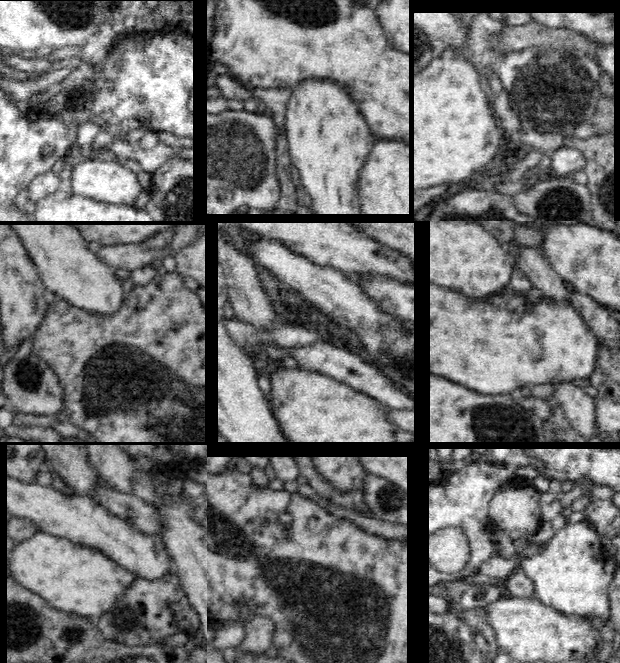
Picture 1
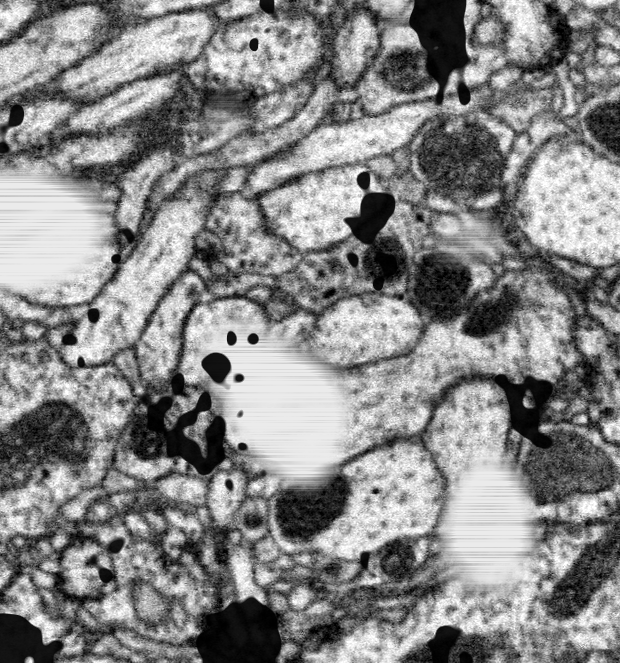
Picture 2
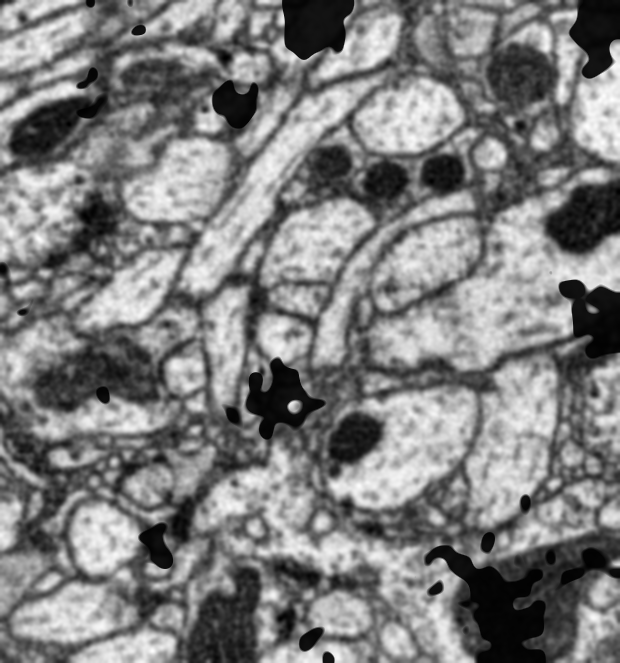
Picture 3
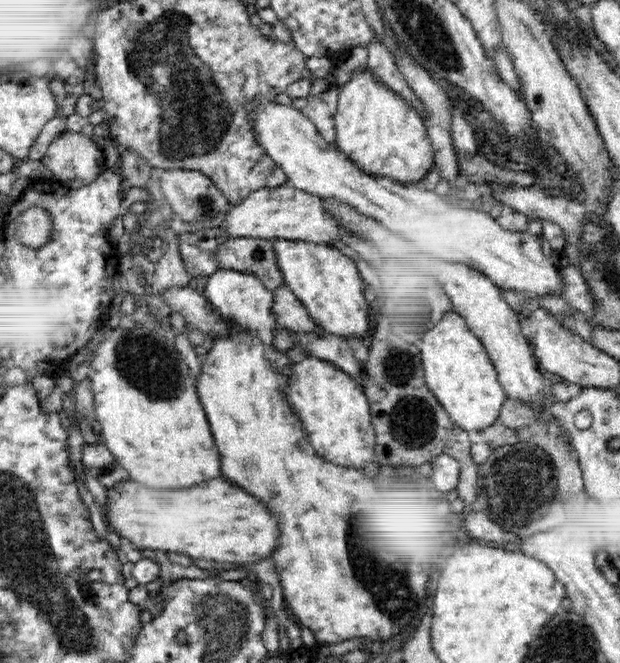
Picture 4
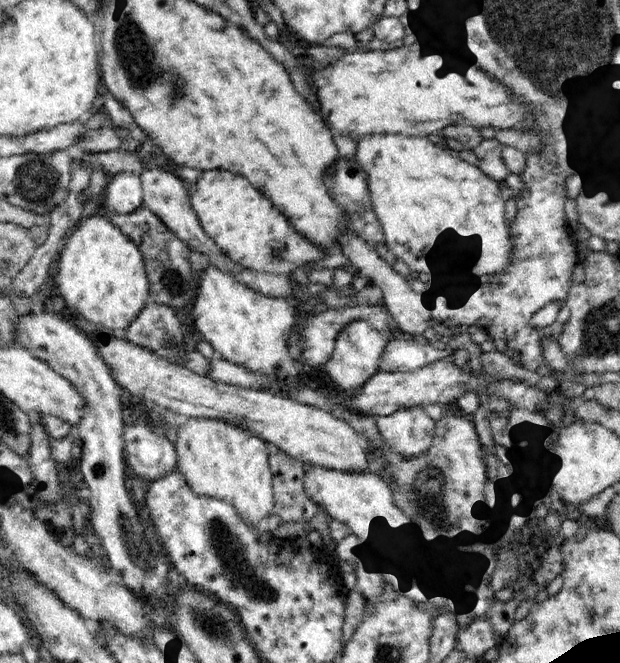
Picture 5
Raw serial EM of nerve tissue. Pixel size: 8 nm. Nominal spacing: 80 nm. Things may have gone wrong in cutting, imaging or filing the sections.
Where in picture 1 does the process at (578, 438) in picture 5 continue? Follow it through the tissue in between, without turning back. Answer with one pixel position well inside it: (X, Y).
(571, 575)

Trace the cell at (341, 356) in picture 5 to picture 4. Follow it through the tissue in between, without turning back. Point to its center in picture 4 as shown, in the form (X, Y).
(349, 571)

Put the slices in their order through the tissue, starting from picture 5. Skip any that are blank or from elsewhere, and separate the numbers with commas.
5, 3, 4, 1, 2

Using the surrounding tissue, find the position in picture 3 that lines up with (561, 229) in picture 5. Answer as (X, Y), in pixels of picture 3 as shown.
(336, 567)

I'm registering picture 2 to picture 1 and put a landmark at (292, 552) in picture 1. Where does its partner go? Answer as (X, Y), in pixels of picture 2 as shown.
(493, 618)

